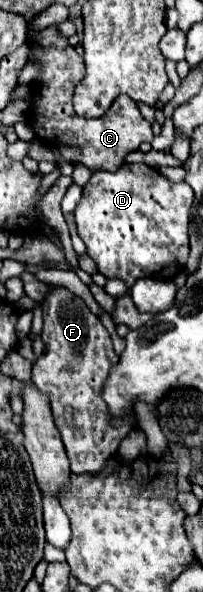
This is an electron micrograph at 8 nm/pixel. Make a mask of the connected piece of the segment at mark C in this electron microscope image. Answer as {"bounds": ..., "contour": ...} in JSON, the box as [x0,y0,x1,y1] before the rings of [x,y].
{"bounds":[28,27,152,171],"contour":[[[48,27],[40,33],[28,31],[28,43],[32,45],[30,61],[42,63],[42,73],[38,81],[34,83],[38,101],[44,101],[44,117],[28,117],[28,125],[34,127],[36,137],[44,143],[52,145],[64,145],[74,143],[82,147],[82,163],[94,171],[98,169],[118,169],[124,163],[124,157],[130,151],[136,151],[140,143],[152,141],[152,129],[150,123],[140,115],[136,103],[130,97],[116,97],[116,101],[110,105],[108,113],[98,119],[84,119],[78,117],[72,109],[72,93],[74,87],[84,79],[84,63],[82,57],[68,45],[68,39],[58,35],[56,27]]]}

